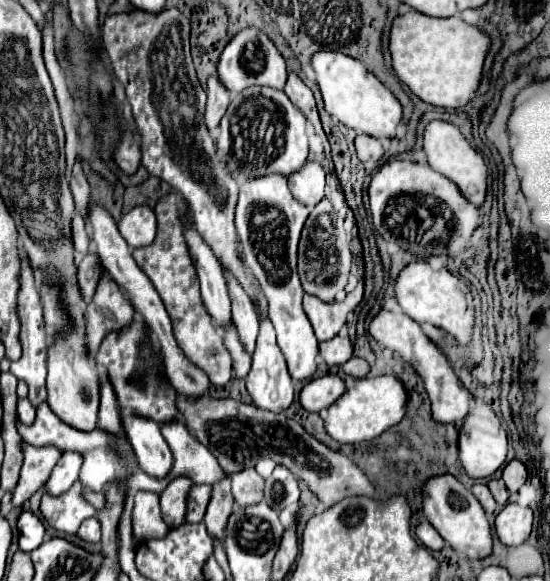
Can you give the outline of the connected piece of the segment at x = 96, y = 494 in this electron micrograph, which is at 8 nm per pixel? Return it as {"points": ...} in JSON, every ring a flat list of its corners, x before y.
{"points":[[105,489,103,491,87,491,85,497,89,499,89,503,97,509,97,515,107,507,107,497,105,497]]}

